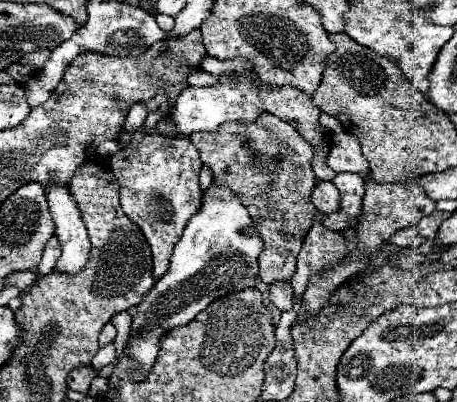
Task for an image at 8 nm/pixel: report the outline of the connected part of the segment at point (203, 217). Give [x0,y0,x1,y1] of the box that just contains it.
[127,180,263,380]

